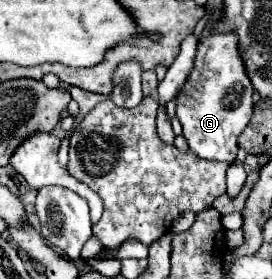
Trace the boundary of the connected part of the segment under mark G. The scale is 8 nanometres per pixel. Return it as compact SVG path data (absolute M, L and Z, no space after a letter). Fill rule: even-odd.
M206 35L198 43L194 69L186 85L176 95L176 115L182 123L190 149L212 161L232 163L236 159L236 139L252 117L252 83L236 51L236 35Z

